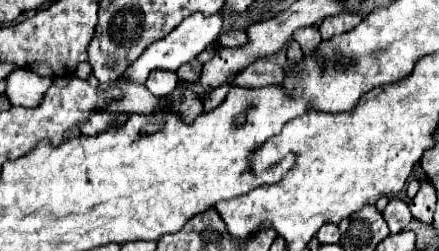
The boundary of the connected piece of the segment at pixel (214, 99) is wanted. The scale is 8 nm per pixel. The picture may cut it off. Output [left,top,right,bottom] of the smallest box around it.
[204,86,230,112]

